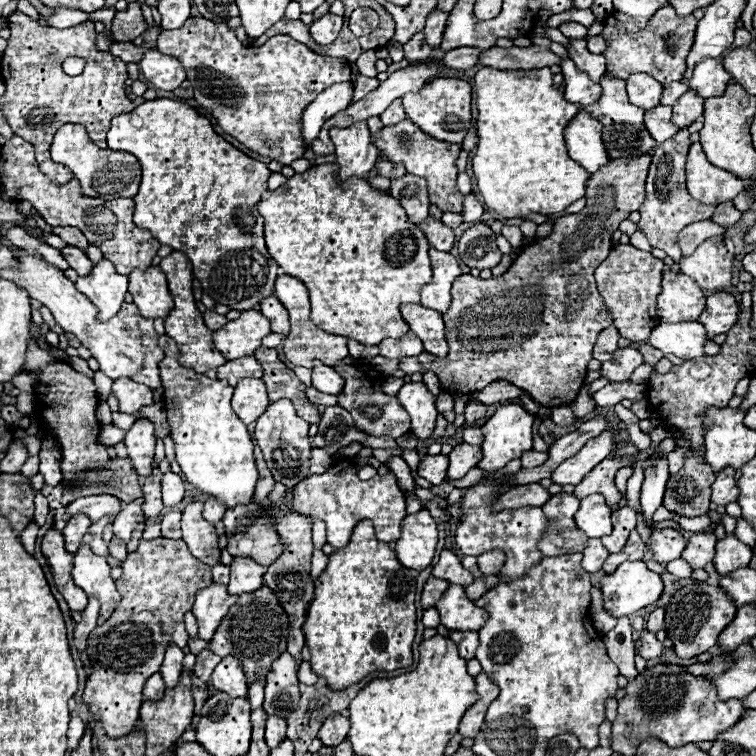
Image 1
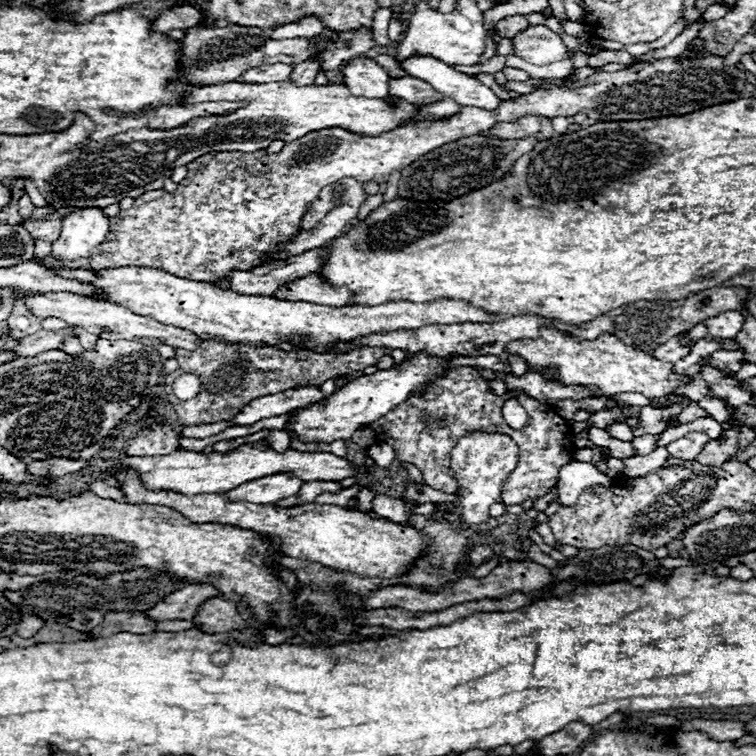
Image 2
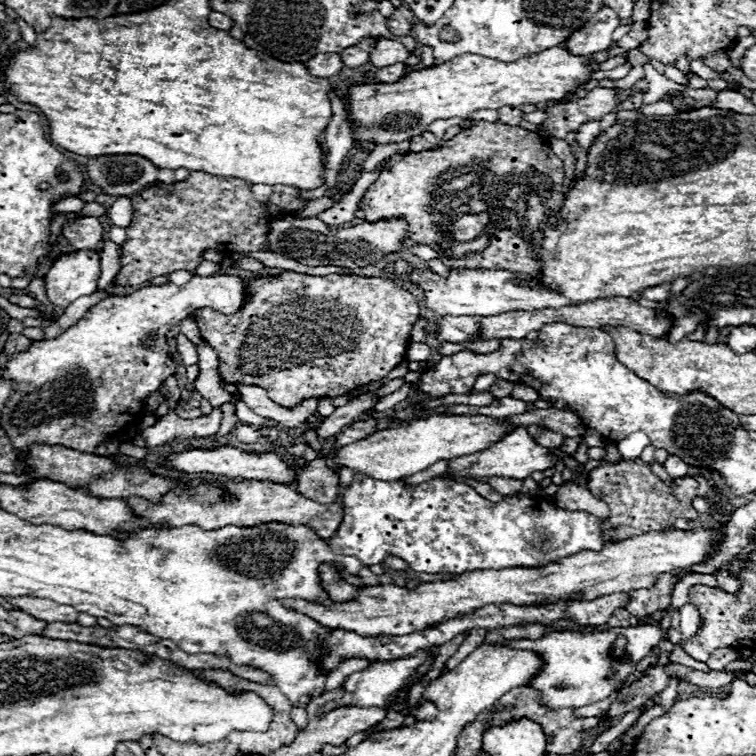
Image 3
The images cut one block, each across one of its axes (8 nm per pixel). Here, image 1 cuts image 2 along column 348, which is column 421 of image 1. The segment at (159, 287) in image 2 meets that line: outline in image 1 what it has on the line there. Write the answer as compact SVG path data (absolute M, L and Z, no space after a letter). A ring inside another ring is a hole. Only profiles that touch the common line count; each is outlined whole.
M402 304L402 318L408 322L410 330L424 342L424 350L444 358L448 354L448 344L444 336L444 320L440 312L424 308L420 304Z

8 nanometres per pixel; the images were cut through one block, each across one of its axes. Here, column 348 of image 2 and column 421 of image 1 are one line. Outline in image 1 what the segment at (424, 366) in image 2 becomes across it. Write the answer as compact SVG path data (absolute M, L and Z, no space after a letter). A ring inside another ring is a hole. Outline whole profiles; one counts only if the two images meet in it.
M408 382L400 388L398 400L406 408L412 420L412 434L426 440L434 432L436 416L436 396L426 388L424 382Z

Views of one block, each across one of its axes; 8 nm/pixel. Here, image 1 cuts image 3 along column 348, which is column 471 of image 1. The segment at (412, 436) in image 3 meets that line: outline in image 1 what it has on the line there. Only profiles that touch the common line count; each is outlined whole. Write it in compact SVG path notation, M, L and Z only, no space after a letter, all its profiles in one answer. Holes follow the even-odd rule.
M458 444L452 452L450 452L450 466L448 466L448 476L452 480L460 480L468 474L468 470L476 468L478 462L482 460L482 448L480 446L472 446L472 444Z

